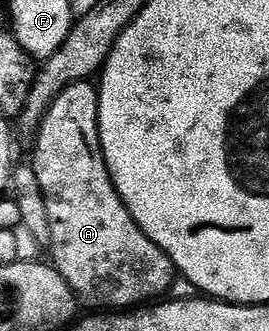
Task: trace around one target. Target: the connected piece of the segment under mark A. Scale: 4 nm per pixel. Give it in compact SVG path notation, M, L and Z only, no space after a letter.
M94 81L75 82L53 100L40 122L35 138L37 184L45 196L49 212L50 261L62 276L76 299L91 312L127 312L162 299L177 281L177 271L169 256L135 223L115 190L99 139L99 92Z

